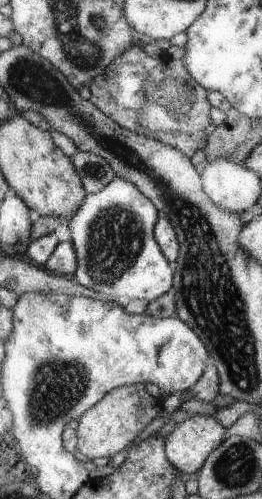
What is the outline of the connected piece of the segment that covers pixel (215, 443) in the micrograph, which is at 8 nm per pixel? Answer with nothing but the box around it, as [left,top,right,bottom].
[166,414,229,477]

